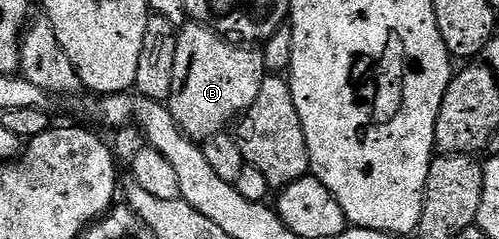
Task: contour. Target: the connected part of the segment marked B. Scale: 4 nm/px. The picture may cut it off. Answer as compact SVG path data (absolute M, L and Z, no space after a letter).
M188 23L178 30L178 34L177 59L173 62L173 87L169 108L179 130L192 141L202 143L205 139L224 132L236 118L247 112L253 99L257 99L257 91L261 91L261 83L263 78L268 76L268 71L263 62L263 54L258 48L232 43L226 36L205 25Z

